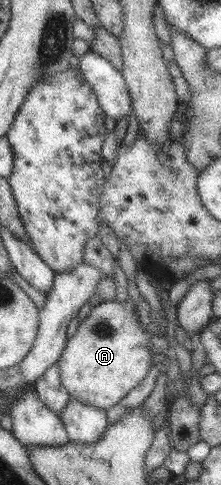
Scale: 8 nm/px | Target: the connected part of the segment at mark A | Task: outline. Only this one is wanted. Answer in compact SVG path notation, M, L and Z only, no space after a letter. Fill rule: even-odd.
M101 301L92 306L88 317L79 320L74 335L65 341L65 348L58 359L60 381L69 397L75 397L85 404L98 409L109 410L117 404L126 392L135 388L147 376L152 363L150 335L141 328L138 313L134 311L131 302Z

